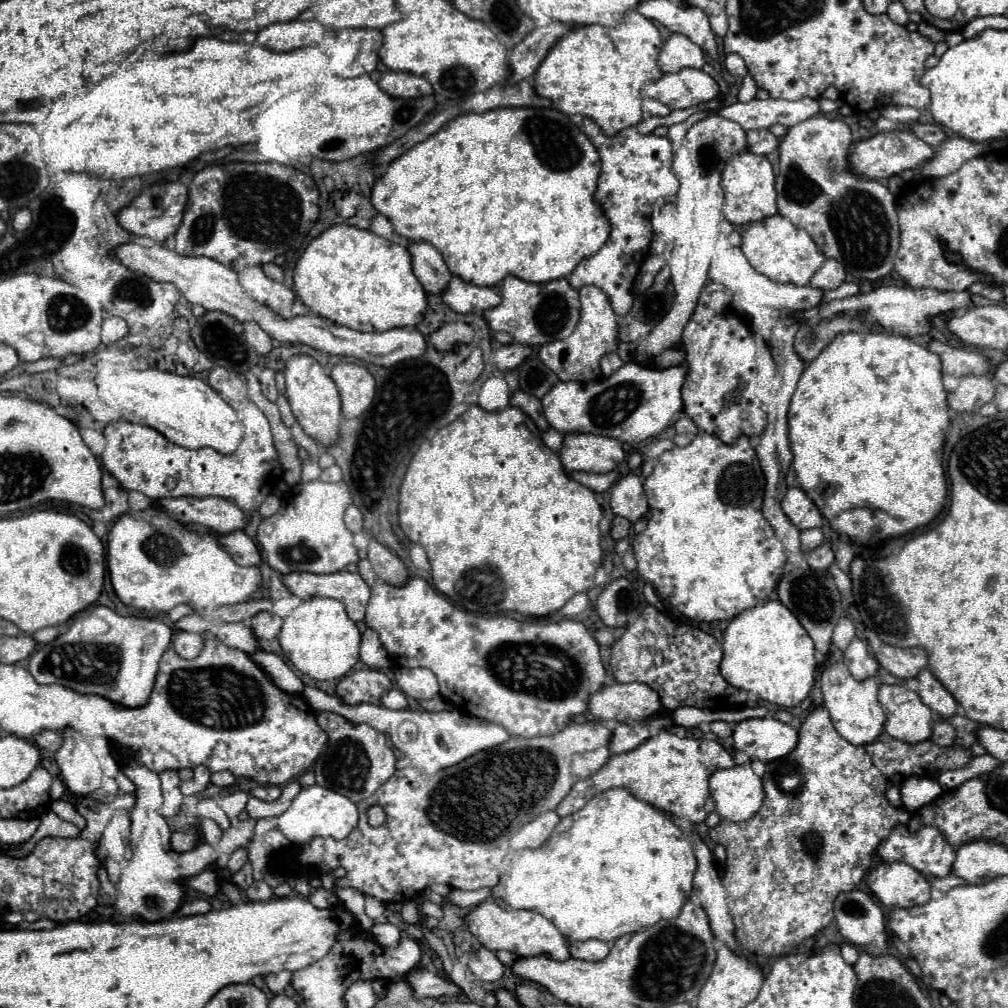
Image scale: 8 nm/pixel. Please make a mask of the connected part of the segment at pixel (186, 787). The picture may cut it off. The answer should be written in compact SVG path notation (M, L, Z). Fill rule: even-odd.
M193 778L193 780L187 780L181 784L181 792L183 794L199 794L203 792L207 786L207 780L199 780L199 778Z

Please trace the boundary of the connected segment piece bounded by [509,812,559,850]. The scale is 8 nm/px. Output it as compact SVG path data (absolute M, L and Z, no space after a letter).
M545 812L539 814L535 820L525 824L513 838L511 838L511 848L513 850L523 850L523 848L539 848L553 832L557 826L559 816L555 812Z

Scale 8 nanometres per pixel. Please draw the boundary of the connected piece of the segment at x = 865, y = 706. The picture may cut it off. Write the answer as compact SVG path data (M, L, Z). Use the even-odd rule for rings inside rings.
M843 662L827 664L825 670L823 670L823 674L821 674L823 702L825 702L825 708L831 714L831 720L835 724L835 730L845 740L849 740L855 746L871 744L883 732L885 714L883 714L883 708L881 708L881 704L877 700L877 690L879 690L877 678L855 680Z

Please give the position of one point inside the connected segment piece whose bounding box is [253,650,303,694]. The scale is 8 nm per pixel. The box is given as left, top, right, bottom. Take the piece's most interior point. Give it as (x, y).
(277, 669)

